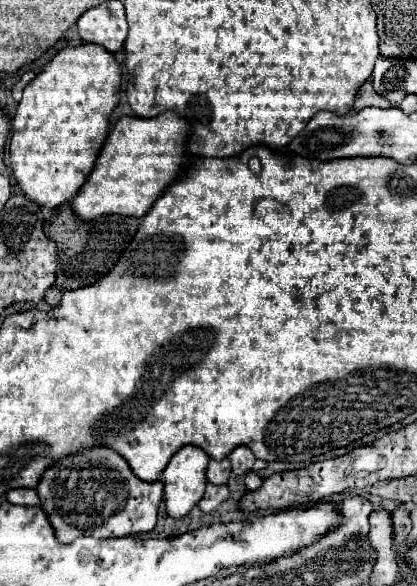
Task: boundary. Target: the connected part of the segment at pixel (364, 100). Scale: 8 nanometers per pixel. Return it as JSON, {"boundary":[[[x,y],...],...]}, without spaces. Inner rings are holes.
{"boundary":[[[367,80],[363,84],[363,88],[357,92],[357,98],[355,98],[355,104],[353,104],[355,110],[361,110],[365,106],[379,106],[379,108],[389,108],[391,106],[389,100],[385,100],[385,96],[381,96],[379,92],[373,90],[373,82],[371,80]]]}

